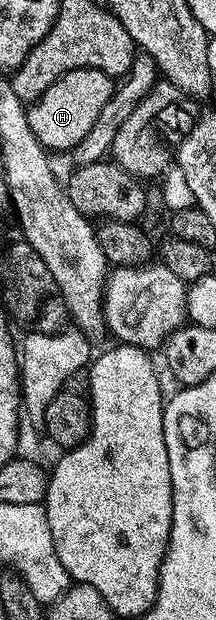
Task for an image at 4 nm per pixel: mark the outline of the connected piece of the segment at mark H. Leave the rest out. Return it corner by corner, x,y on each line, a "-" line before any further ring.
70,69
47,89
47,94
26,110
33,135
47,151
71,151
90,129
117,90
110,74
100,69

